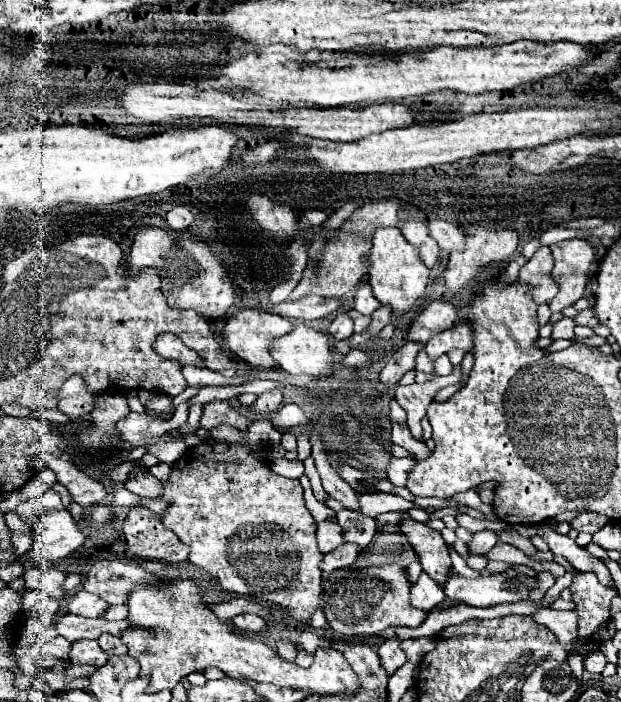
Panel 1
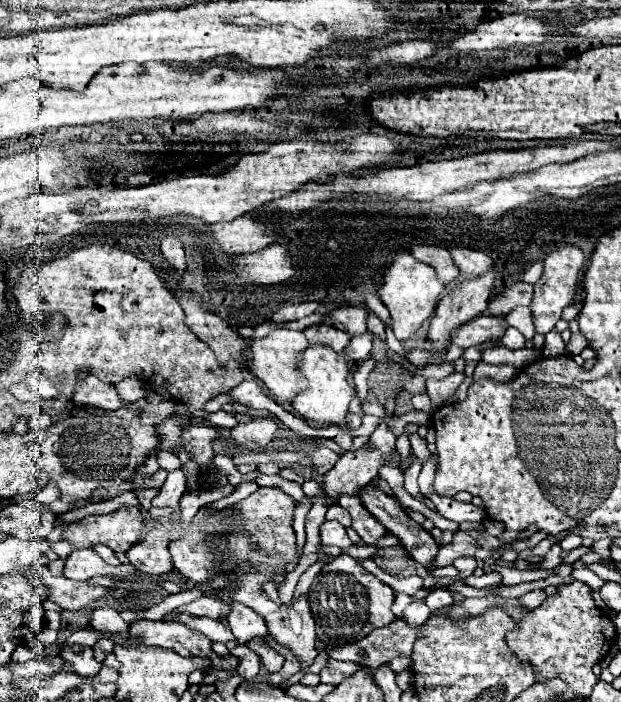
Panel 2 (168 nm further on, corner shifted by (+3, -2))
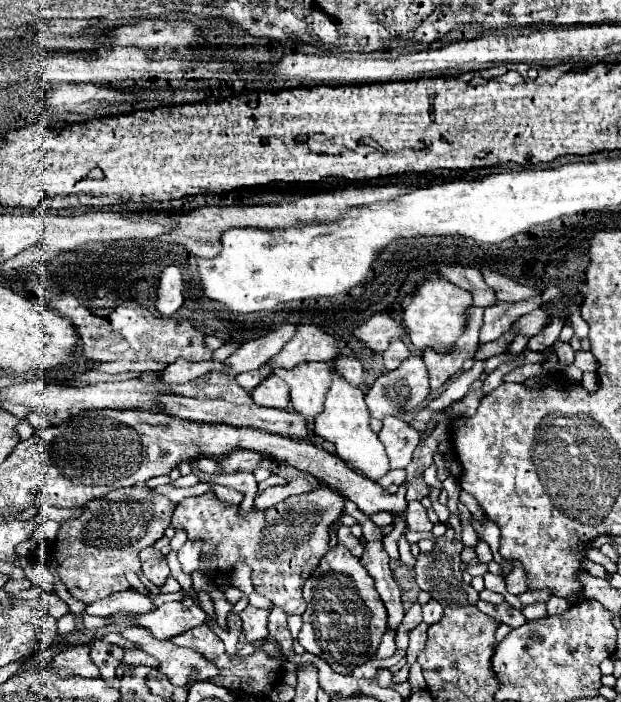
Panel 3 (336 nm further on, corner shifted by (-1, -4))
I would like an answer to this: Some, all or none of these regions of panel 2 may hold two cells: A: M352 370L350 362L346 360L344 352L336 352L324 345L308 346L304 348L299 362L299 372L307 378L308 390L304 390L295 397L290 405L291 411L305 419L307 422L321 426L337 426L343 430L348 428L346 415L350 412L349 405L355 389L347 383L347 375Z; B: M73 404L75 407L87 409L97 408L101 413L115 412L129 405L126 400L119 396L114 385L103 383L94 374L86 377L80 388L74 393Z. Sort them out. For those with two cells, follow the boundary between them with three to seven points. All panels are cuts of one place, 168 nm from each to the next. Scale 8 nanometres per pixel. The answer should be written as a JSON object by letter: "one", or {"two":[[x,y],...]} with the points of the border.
{"A":"one","B":"one"}

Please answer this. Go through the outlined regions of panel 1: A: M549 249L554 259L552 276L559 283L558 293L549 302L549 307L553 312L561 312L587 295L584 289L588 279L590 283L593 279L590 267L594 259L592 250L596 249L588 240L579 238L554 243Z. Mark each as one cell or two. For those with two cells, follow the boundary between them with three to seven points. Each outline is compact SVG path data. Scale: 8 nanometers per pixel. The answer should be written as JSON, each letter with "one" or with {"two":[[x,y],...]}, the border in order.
{"A":"one"}

